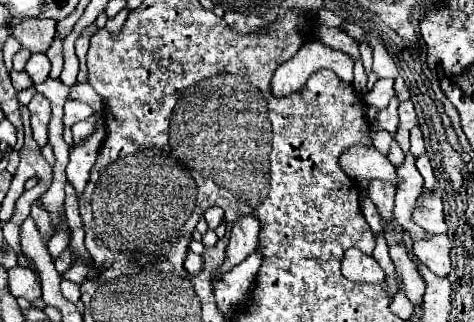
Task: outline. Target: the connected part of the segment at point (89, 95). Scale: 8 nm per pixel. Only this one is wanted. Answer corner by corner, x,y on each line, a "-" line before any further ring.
76,83
70,91
70,99
80,99
80,101
88,103
94,109
94,113
102,113
102,109
104,109
102,97
88,83

